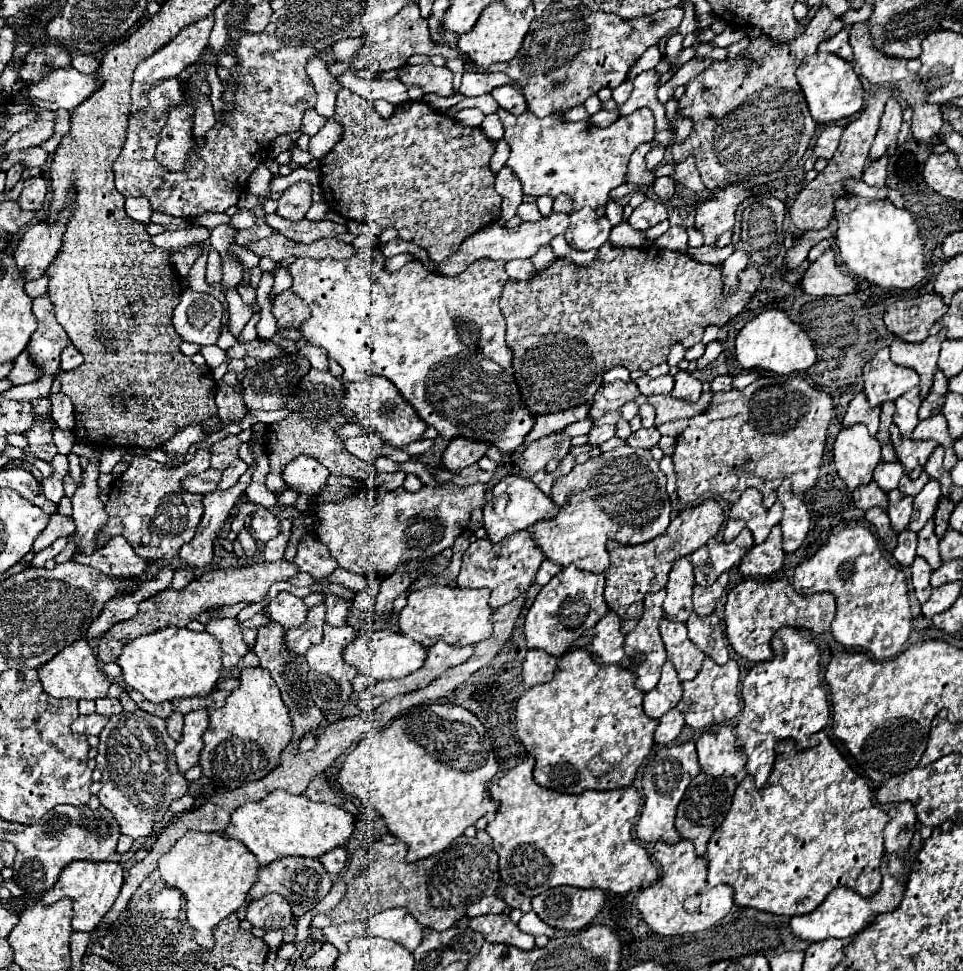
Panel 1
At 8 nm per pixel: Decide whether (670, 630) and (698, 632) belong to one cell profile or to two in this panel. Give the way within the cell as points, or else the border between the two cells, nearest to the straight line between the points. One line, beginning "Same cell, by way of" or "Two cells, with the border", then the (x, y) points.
Two cells, with the border (685, 622), (689, 639), (691, 639), (691, 641), (701, 651), (703, 651), (703, 653), (706, 655), (706, 658)

